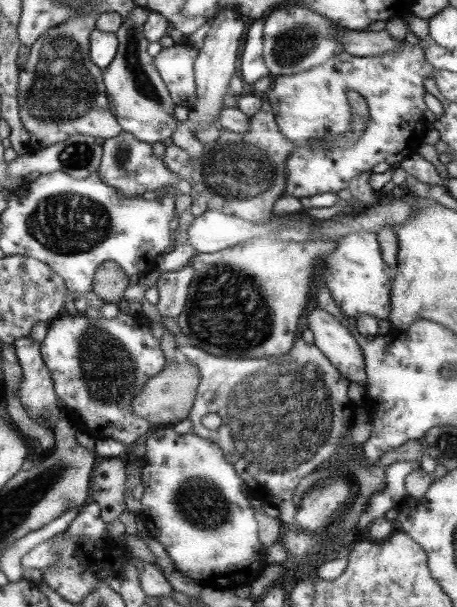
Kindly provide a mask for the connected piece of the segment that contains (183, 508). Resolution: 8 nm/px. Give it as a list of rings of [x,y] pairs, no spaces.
[[[171,426],[152,429],[149,434],[143,437],[142,443],[144,444],[144,455],[140,458],[140,486],[142,486],[142,493],[139,497],[141,504],[139,517],[148,536],[151,536],[154,540],[162,544],[177,573],[188,576],[188,578],[192,578],[194,581],[197,580],[203,586],[232,590],[237,586],[249,586],[250,582],[258,578],[260,570],[266,565],[264,547],[260,544],[257,537],[258,524],[254,518],[254,510],[249,503],[249,497],[247,494],[242,493],[240,489],[242,480],[236,474],[234,467],[225,459],[225,455],[220,450],[220,447],[211,440],[196,436],[196,434],[176,434],[176,432],[173,432]]]

